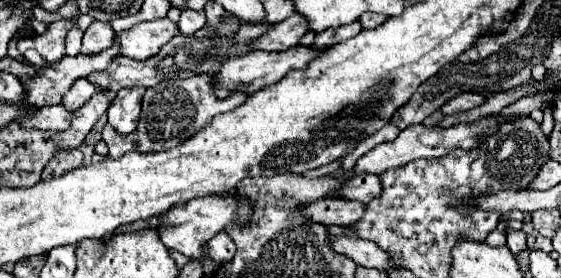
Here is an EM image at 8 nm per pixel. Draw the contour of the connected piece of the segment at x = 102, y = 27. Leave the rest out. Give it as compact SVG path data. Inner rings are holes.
M92 22L88 30L84 32L82 40L82 52L102 52L112 46L114 40L114 30L108 22Z

